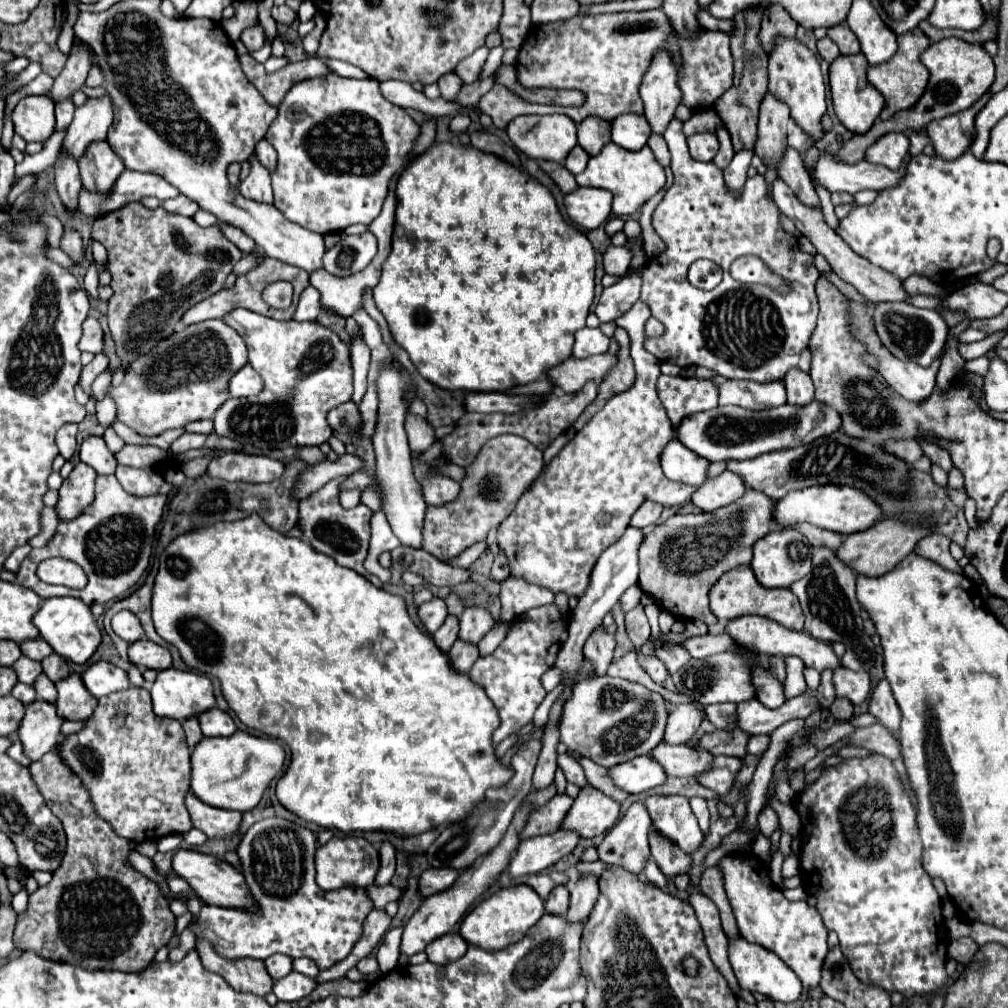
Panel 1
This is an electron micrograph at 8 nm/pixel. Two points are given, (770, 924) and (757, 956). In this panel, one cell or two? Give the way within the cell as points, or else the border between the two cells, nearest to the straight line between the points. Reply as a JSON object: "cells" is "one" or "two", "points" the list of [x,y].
{"cells":"two","points":[[738,934],[741,934],[747,941],[761,945],[761,947],[766,947],[769,951],[776,953],[779,959],[782,959],[785,963]]}

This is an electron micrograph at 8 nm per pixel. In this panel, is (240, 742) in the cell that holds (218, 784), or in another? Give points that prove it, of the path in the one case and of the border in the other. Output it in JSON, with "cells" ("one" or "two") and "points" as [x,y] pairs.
{"cells":"one","points":[[232,750]]}

